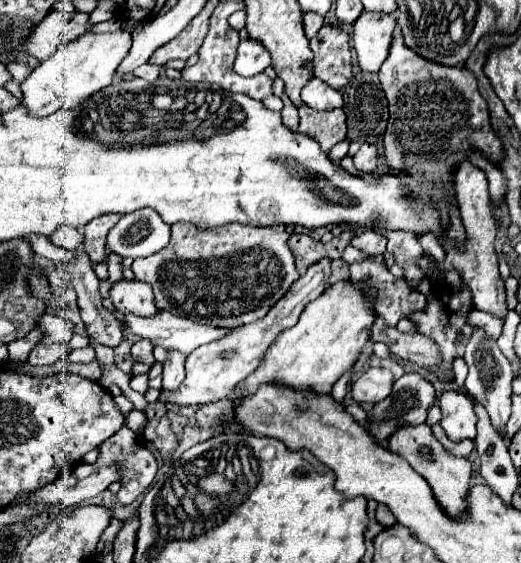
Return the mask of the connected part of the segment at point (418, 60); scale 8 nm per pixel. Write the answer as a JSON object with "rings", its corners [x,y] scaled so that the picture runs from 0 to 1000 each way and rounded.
{"rings":[[[760,46],[749,96],[726,135],[749,195],[737,238],[737,277],[749,302],[818,309],[860,323],[864,302],[894,284],[894,266],[906,259],[925,266],[944,291],[964,284],[964,252],[944,234],[933,181],[902,124],[810,103],[779,82],[768,46]]]}

